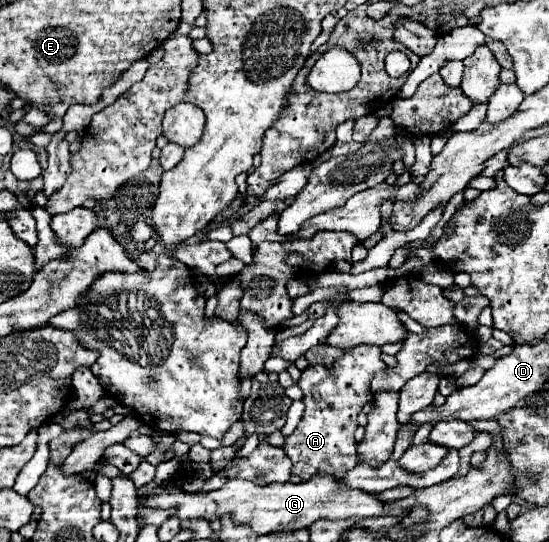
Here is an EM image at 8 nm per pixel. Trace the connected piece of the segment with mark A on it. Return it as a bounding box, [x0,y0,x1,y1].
[283,345,385,480]

